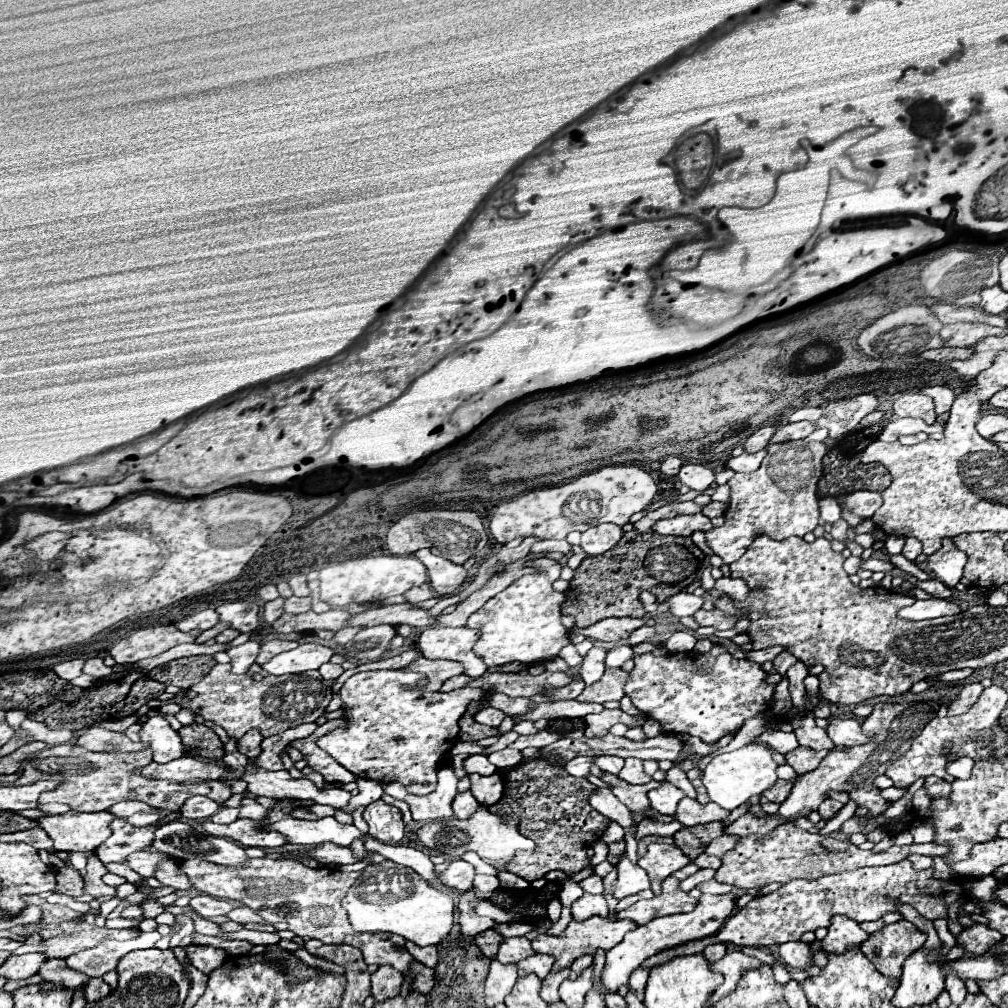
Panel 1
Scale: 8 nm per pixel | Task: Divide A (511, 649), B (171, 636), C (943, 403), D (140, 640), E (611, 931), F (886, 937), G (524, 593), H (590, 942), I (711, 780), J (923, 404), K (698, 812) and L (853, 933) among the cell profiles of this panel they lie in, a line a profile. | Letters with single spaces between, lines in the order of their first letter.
A G
B D
C
E H
F
I
J
K
L

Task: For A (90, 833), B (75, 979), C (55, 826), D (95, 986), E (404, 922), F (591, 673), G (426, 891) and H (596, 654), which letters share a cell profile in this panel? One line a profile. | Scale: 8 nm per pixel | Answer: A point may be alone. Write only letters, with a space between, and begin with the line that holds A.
A C
B
D
E G
F H

